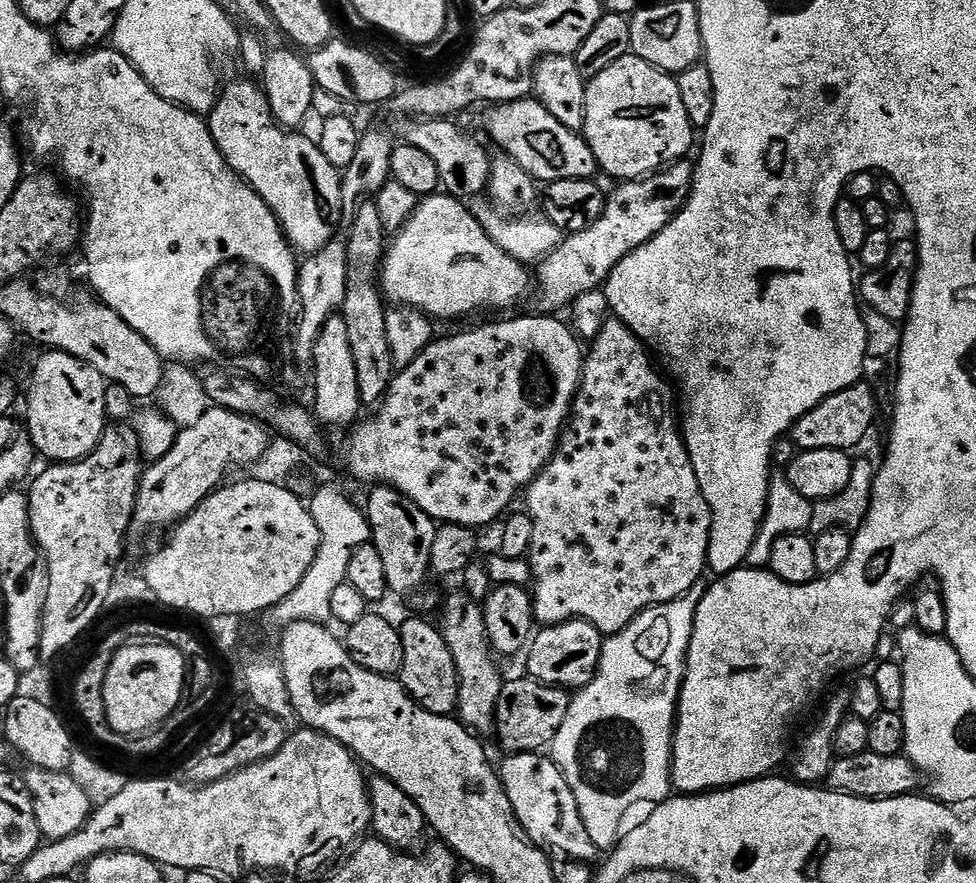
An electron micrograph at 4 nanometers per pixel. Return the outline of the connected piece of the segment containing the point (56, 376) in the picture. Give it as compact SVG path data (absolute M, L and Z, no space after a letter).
M45 351L32 368L32 385L28 388L28 429L26 435L45 461L69 464L89 456L100 444L110 417L106 410L106 392L110 387L107 380L94 366L82 362L65 352Z

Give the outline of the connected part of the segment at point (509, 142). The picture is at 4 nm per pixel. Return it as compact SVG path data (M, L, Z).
M529 98L494 104L485 112L488 113L484 116L484 128L489 138L500 147L503 155L518 162L518 166L537 182L566 178L590 180L597 175L598 165L587 140L581 133L566 130L566 126L562 126L562 122L558 122L558 118L554 118L539 100Z

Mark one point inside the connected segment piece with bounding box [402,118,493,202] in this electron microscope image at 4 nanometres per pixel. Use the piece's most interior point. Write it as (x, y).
(464, 166)

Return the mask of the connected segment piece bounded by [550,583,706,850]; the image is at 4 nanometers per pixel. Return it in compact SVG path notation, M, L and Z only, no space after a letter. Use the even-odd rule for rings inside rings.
M703 583L695 584L685 596L646 609L632 619L630 626L607 637L596 677L572 696L566 722L562 722L562 730L552 739L551 759L562 770L566 782L570 782L570 790L574 790L578 802L578 814L582 814L582 822L597 850L616 847L616 827L623 822L628 808L635 804L655 806L673 795L672 733L676 730L676 703L680 701L696 607L705 591Z

